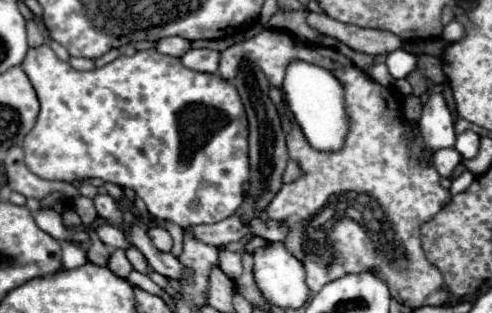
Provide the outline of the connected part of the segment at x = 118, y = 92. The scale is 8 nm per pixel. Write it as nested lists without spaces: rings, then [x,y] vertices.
[[[40,45],[28,51],[22,69],[40,101],[36,125],[22,143],[24,163],[34,175],[68,183],[96,177],[128,187],[144,199],[156,219],[172,221],[180,227],[218,223],[236,213],[250,167],[248,121],[232,83],[216,73],[186,69],[180,59],[154,49],[138,51],[132,57],[122,55],[100,69],[76,71],[66,61],[60,61],[48,45]]]

